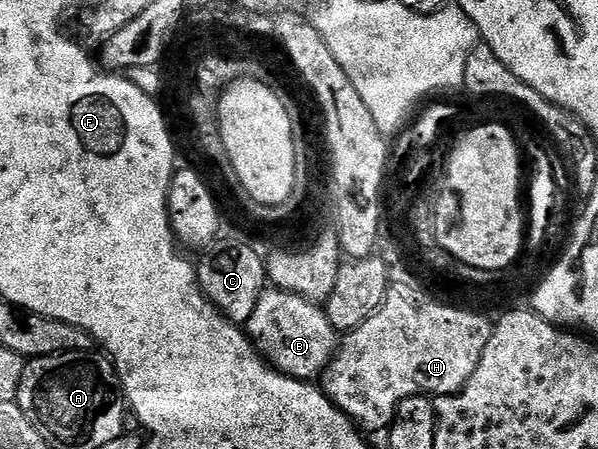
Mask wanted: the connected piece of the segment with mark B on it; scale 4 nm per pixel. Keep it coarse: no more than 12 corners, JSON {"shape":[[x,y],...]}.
{"shape":[[264,289],[245,332],[272,369],[308,383],[341,344],[322,304]]}

